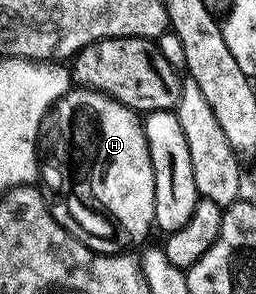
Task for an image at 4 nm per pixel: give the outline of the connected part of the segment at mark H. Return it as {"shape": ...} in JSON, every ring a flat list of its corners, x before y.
{"shape":[[72,87,71,91,65,93,59,99,57,113,59,112,59,160,63,163,63,184,67,187,67,212,88,232,91,236,119,236,123,240,132,240,139,244,150,232,153,232,155,222,155,179,153,178,153,162,149,154,149,142,145,138,145,130,140,113,135,109,125,106,104,92,96,91,94,88]]}

